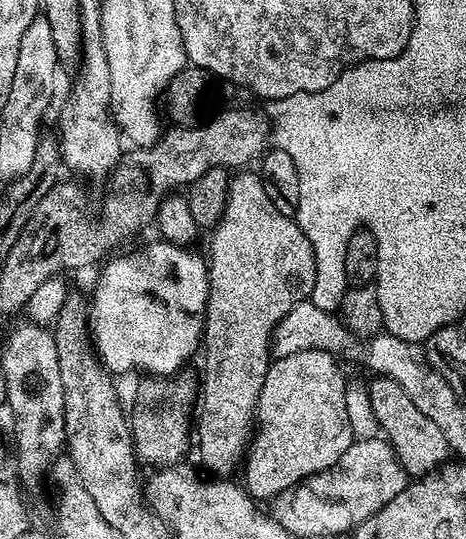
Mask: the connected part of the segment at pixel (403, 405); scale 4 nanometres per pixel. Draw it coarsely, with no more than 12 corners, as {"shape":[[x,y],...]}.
{"shape":[[388,377],[368,380],[380,430],[410,476],[446,462],[443,429]]}

